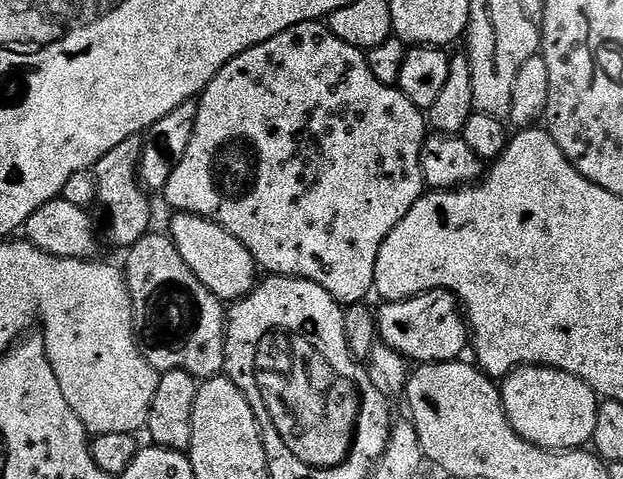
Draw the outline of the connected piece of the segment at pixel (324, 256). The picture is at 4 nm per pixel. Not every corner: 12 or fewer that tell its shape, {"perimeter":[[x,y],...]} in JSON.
{"perimeter":[[320,21],[199,94],[172,211],[344,307],[426,117]]}

